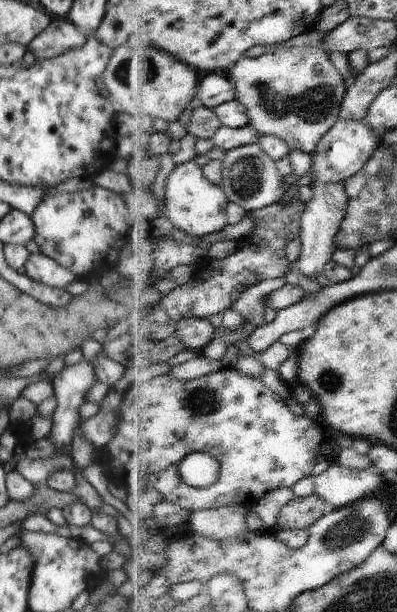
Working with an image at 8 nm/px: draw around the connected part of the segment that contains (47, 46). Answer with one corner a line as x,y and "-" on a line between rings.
53,17
48,27
41,31
26,47
38,60
54,59
72,50
80,50
87,43
88,34
78,29
72,22

